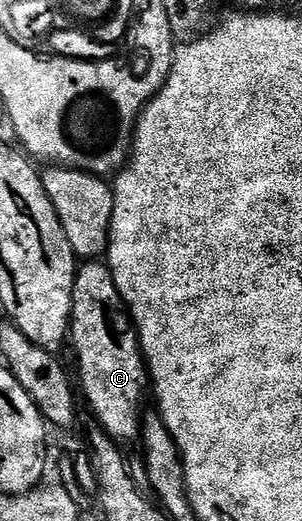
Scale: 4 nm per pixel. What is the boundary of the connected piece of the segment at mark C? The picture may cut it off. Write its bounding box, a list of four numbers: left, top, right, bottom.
[71,262,151,442]

